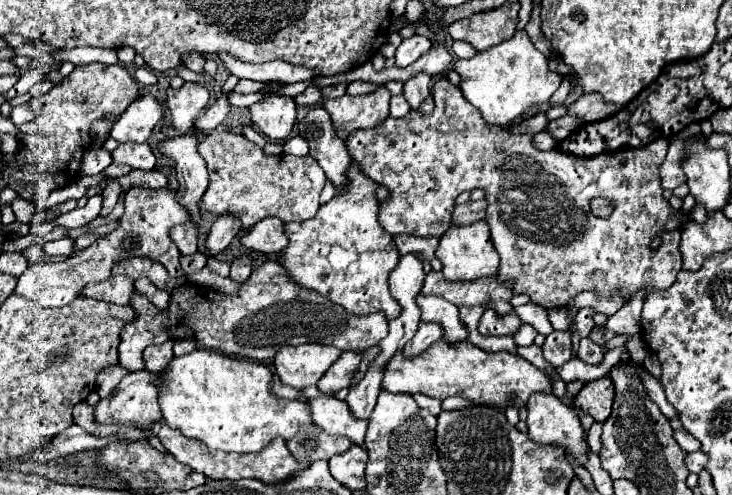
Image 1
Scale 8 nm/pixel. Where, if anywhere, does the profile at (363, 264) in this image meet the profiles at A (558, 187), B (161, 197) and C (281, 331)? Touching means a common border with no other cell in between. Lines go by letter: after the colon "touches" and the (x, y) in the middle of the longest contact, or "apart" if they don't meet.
A: touches (363, 173)
B: apart
C: touches (327, 297)

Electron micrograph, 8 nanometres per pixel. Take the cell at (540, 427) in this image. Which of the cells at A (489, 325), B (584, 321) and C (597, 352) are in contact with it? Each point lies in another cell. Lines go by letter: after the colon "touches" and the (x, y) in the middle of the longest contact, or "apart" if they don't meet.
A: apart
B: apart
C: apart

